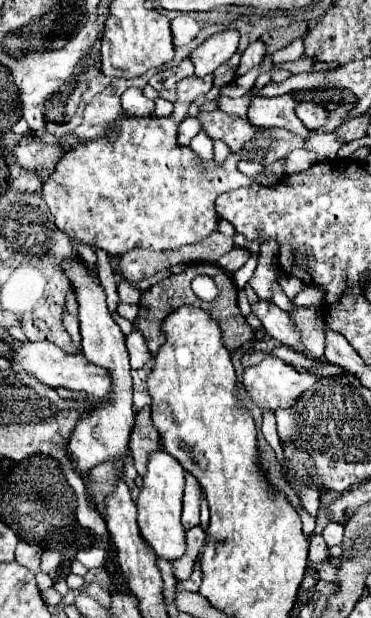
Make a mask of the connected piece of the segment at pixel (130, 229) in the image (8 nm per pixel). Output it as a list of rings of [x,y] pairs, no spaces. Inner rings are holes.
[[[212,75],[204,77],[186,77],[178,81],[176,91],[178,99],[174,103],[174,111],[168,117],[120,117],[110,129],[118,129],[120,137],[114,143],[100,139],[92,139],[86,145],[80,145],[68,151],[56,165],[52,177],[42,185],[42,197],[54,215],[56,227],[62,229],[72,241],[84,243],[92,249],[106,251],[108,257],[122,257],[126,251],[134,247],[166,251],[178,249],[182,245],[192,245],[208,237],[216,231],[218,217],[214,213],[214,201],[218,195],[238,189],[244,185],[260,182],[260,177],[242,175],[236,169],[238,161],[256,159],[246,149],[242,153],[232,153],[224,165],[216,165],[214,161],[200,163],[196,161],[192,149],[178,145],[178,125],[188,113],[188,107],[196,101],[196,97],[204,97],[212,89]]]

